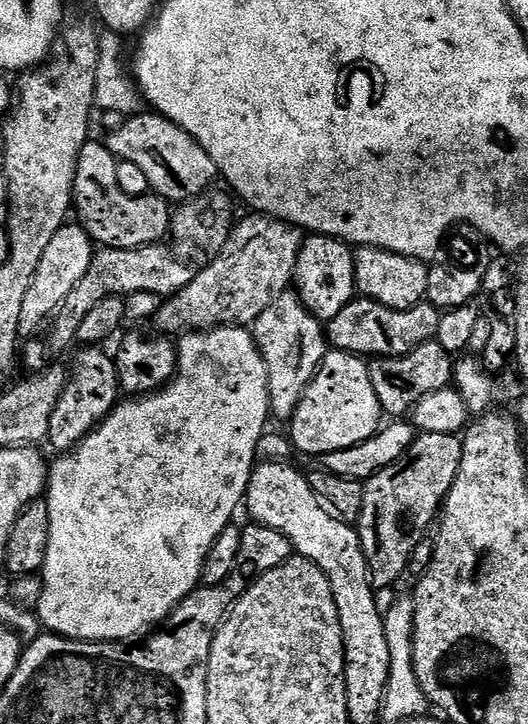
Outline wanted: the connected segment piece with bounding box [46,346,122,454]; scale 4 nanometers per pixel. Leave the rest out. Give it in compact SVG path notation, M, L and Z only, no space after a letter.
M84 346L79 350L81 352L76 356L76 365L71 365L68 373L68 384L64 388L64 393L60 395L54 406L54 412L50 414L50 426L48 427L46 440L47 443L52 443L57 448L55 451L60 454L71 452L77 444L81 444L88 434L94 431L112 413L112 409L116 407L122 396L115 359L109 353L107 356L103 352L105 349L100 346Z

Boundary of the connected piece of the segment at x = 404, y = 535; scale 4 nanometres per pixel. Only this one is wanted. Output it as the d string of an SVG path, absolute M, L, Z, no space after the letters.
M420 432L415 442L390 466L374 474L364 484L358 531L373 589L388 588L404 572L418 541L412 537L416 516L424 508L441 507L436 496L447 496L454 478L460 473L464 441L459 435Z

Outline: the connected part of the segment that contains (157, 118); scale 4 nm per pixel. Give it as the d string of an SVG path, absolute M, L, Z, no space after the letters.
M144 110L137 115L130 115L121 128L111 129L107 135L110 154L114 154L117 160L136 163L146 173L151 191L163 200L189 200L217 183L214 158L210 158L210 154L206 154L206 150L202 150L202 146L198 146L198 142L190 138L186 130L158 112Z

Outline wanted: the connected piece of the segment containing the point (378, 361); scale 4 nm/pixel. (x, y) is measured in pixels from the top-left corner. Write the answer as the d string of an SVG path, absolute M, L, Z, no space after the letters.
M436 340L410 350L405 356L378 356L367 361L370 383L374 386L374 394L378 394L378 402L389 417L404 418L416 407L417 402L426 398L426 394L434 394L434 390L449 387L454 380L453 353L442 350Z

